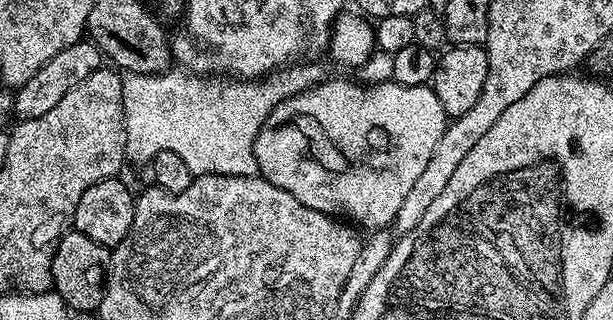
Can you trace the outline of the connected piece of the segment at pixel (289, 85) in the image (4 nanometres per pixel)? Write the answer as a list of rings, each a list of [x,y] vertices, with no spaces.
[[[310,61],[296,62],[294,65],[285,65],[264,77],[252,79],[226,79],[223,77],[206,77],[200,74],[192,73],[180,68],[172,68],[160,74],[158,73],[130,73],[123,77],[123,85],[121,87],[121,99],[123,100],[123,110],[125,111],[125,131],[127,132],[127,156],[133,162],[143,161],[149,163],[157,155],[161,155],[161,151],[174,151],[178,157],[184,161],[189,167],[189,171],[196,175],[205,173],[217,173],[221,175],[233,175],[234,177],[253,177],[259,172],[257,167],[257,159],[255,158],[255,140],[261,131],[261,127],[267,122],[268,115],[273,111],[273,107],[277,103],[281,103],[286,97],[293,96],[294,93],[303,93],[304,91],[314,88],[320,82],[326,80],[325,73],[321,64],[315,65]]]

